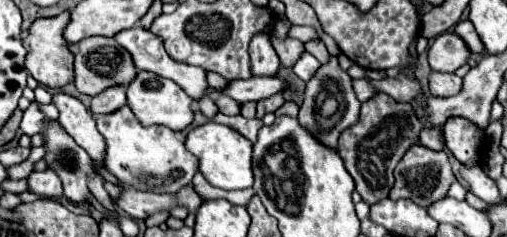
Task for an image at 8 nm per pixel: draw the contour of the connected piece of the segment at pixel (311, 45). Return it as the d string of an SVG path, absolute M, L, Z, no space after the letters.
M317 38L317 40L309 40L309 42L305 42L305 50L311 52L321 64L327 62L327 58L329 58L329 52L327 52L323 40L319 40L319 38Z

